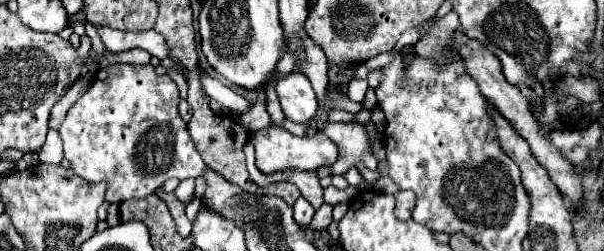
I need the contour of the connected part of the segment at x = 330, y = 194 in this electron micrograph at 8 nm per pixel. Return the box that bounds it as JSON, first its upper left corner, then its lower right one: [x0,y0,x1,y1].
[323,185,358,206]

